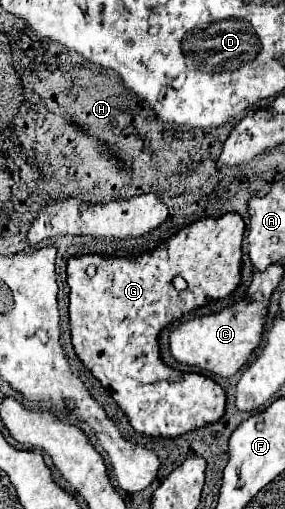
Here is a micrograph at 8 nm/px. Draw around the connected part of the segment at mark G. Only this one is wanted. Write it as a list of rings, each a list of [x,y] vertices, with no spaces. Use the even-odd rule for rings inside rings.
[[[238,214],[198,220],[182,228],[168,242],[138,258],[102,258],[78,256],[68,262],[70,286],[70,330],[72,344],[80,362],[104,386],[116,392],[114,400],[128,418],[128,424],[144,436],[176,438],[186,432],[216,424],[226,412],[226,392],[212,378],[194,372],[178,372],[160,358],[160,332],[180,320],[184,314],[228,298],[242,280],[242,236],[244,222]],[[182,276],[188,282],[184,292],[172,286],[172,278]]]

